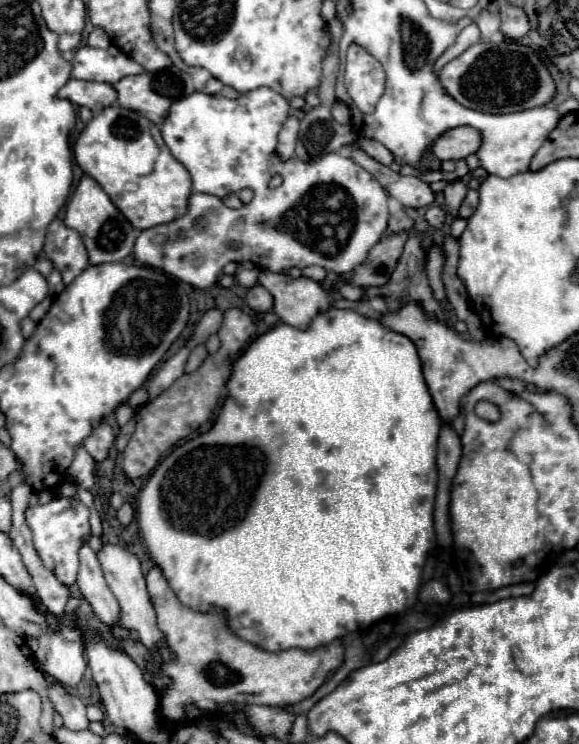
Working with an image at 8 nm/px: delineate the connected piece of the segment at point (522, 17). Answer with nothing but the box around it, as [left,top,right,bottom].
[500,3,530,41]

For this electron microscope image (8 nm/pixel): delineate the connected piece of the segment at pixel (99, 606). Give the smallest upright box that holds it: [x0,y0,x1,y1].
[76,543,128,639]

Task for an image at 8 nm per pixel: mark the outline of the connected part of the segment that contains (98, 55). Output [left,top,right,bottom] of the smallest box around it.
[70,47,144,83]

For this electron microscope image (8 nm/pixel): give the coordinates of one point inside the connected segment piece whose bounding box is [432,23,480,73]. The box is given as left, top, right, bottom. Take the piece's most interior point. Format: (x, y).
(470, 35)

